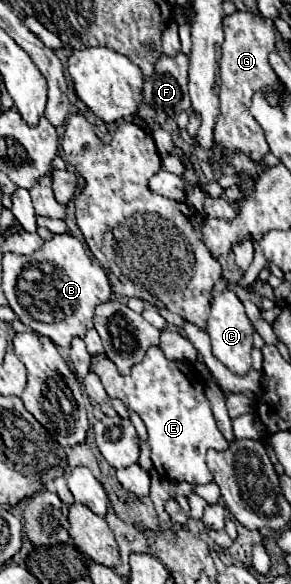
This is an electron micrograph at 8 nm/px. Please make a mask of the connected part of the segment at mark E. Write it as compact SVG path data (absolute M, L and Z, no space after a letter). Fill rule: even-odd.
M151 346L147 350L143 362L139 362L137 366L133 366L133 370L129 370L129 374L121 374L117 370L115 362L111 362L105 354L95 354L93 356L93 360L91 360L91 372L95 372L99 376L99 380L103 382L109 398L119 398L129 410L133 410L135 414L139 414L139 418L145 422L147 432L149 432L151 460L153 460L155 470L163 478L169 478L173 482L187 482L191 486L213 482L213 474L209 474L209 468L207 468L207 462L205 462L205 454L207 454L209 448L227 450L229 442L223 438L223 434L217 428L217 422L213 418L209 400L205 396L205 380L195 370L193 364L167 360L165 354L163 354L163 350L159 346Z

